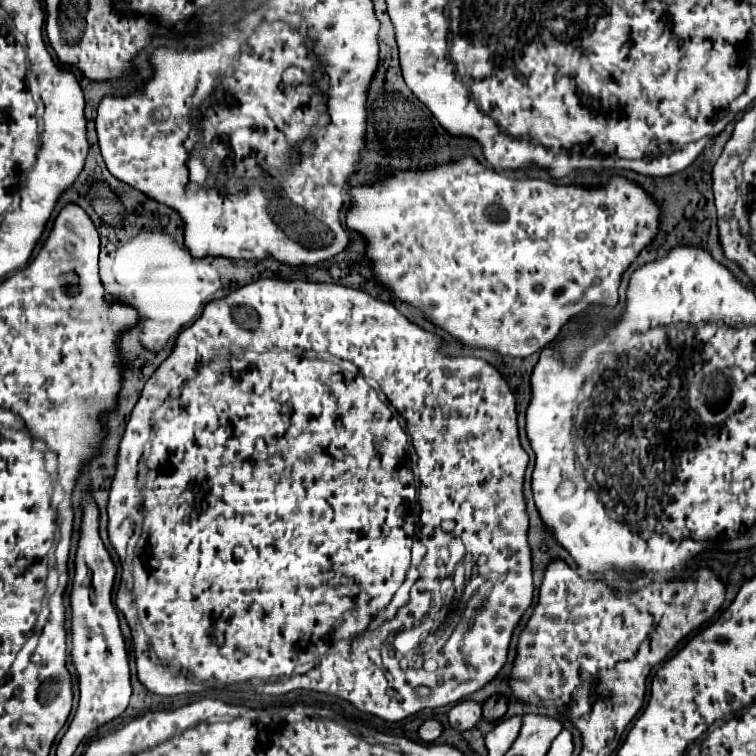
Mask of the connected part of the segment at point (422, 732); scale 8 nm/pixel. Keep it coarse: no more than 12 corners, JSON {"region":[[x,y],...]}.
{"region":[[437,719],[425,721],[419,729],[419,737],[433,743],[443,725]]}

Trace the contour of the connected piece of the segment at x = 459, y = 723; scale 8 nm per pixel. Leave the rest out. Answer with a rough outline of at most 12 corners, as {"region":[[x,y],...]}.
{"region":[[461,701],[449,711],[449,723],[459,731],[473,729],[483,703]]}

